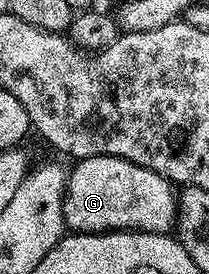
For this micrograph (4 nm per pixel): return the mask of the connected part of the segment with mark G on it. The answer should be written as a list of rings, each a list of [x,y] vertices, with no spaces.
[[[109,155],[82,159],[74,166],[69,172],[63,201],[64,223],[69,230],[81,234],[140,230],[166,235],[175,228],[178,195],[173,184],[161,174]]]

